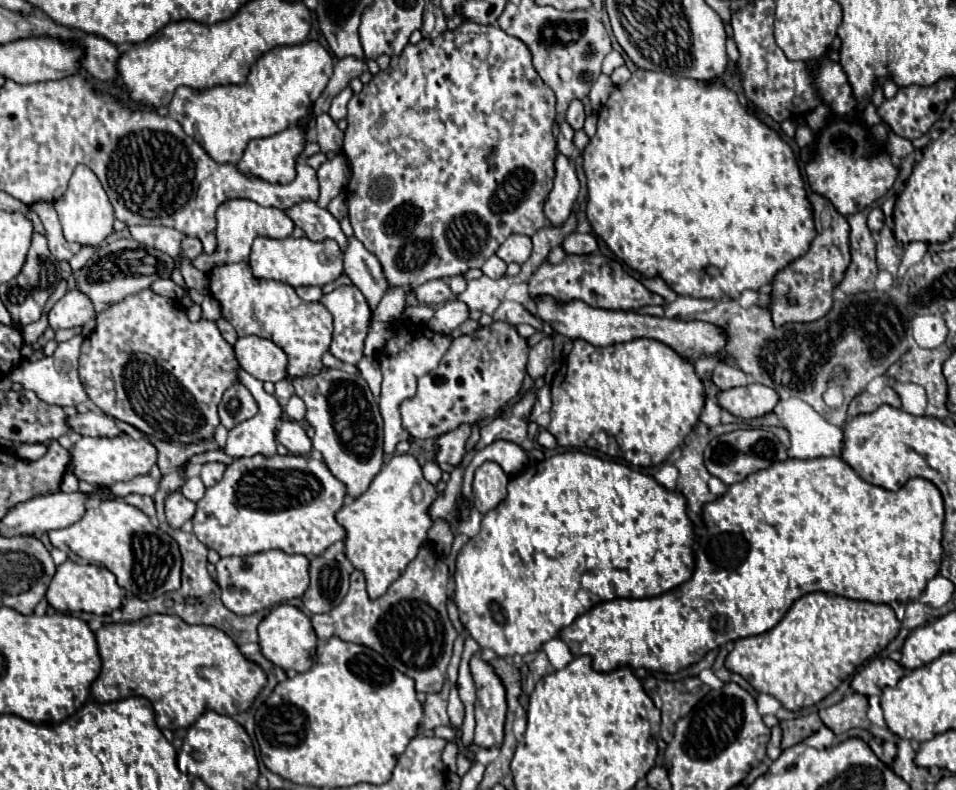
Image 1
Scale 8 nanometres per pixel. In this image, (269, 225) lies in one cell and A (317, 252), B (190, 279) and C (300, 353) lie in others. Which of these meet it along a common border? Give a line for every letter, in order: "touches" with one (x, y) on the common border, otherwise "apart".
A: touches (265, 236)
B: touches (200, 270)
C: touches (227, 264)

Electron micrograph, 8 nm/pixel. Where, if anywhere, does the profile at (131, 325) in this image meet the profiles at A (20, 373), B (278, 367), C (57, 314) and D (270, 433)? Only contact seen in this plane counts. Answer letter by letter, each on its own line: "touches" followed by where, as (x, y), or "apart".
A: touches (78, 372)
B: touches (235, 357)
C: touches (94, 327)
D: touches (238, 375)

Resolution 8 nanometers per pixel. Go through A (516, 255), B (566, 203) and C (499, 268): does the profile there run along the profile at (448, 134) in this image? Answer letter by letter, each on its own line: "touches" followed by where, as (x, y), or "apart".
A: touches (508, 236)
B: touches (550, 189)
C: touches (486, 259)

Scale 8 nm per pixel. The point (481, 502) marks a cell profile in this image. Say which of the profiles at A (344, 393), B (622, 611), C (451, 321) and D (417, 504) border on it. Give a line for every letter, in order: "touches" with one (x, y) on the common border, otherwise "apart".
A: apart
B: apart
C: apart
D: apart

